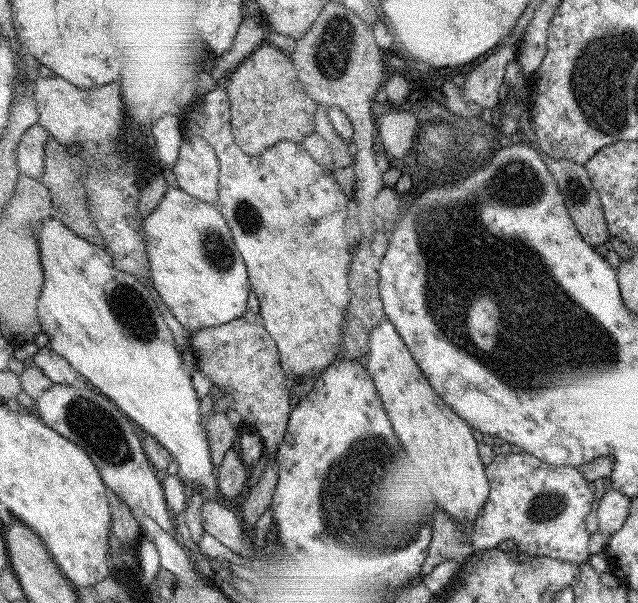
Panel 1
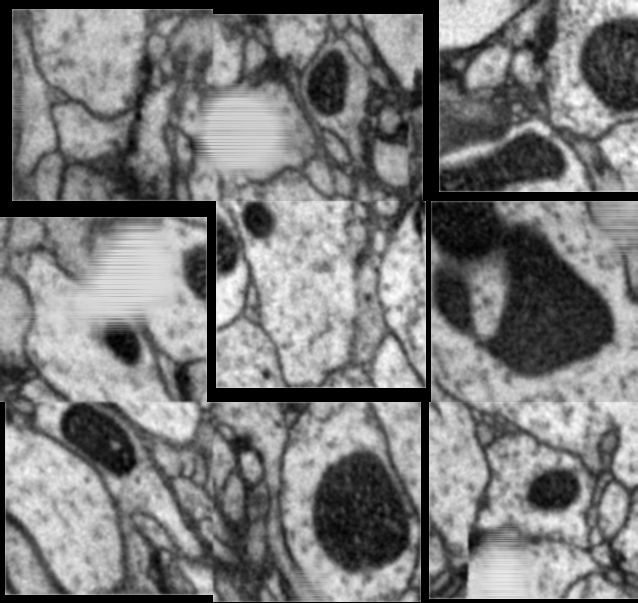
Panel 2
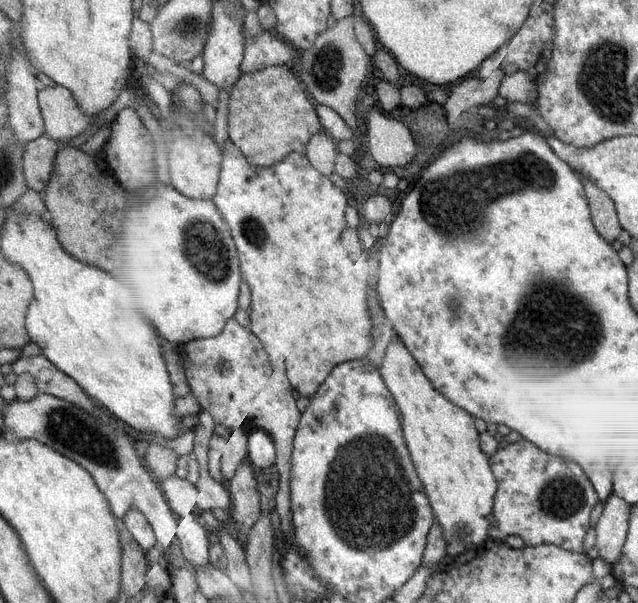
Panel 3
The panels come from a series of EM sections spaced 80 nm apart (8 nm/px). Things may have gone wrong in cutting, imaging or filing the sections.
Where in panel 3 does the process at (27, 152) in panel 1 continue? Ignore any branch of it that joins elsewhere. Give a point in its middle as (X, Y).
(41, 156)

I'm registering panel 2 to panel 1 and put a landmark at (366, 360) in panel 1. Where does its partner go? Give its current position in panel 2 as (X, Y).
(366, 367)

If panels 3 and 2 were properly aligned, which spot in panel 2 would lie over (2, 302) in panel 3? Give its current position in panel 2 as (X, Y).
(1, 324)

